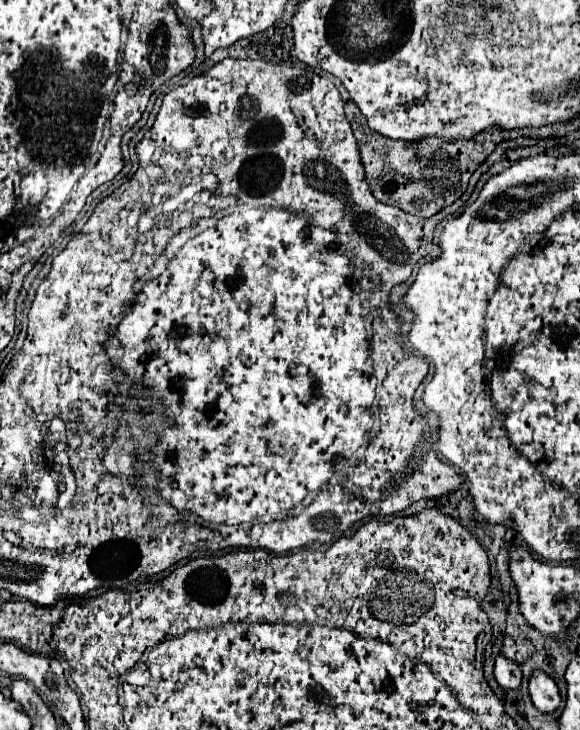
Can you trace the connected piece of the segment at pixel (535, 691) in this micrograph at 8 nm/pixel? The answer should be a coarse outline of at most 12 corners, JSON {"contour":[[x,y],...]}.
{"contour":[[539,669],[529,677],[535,707],[551,713],[561,705],[555,681]]}

